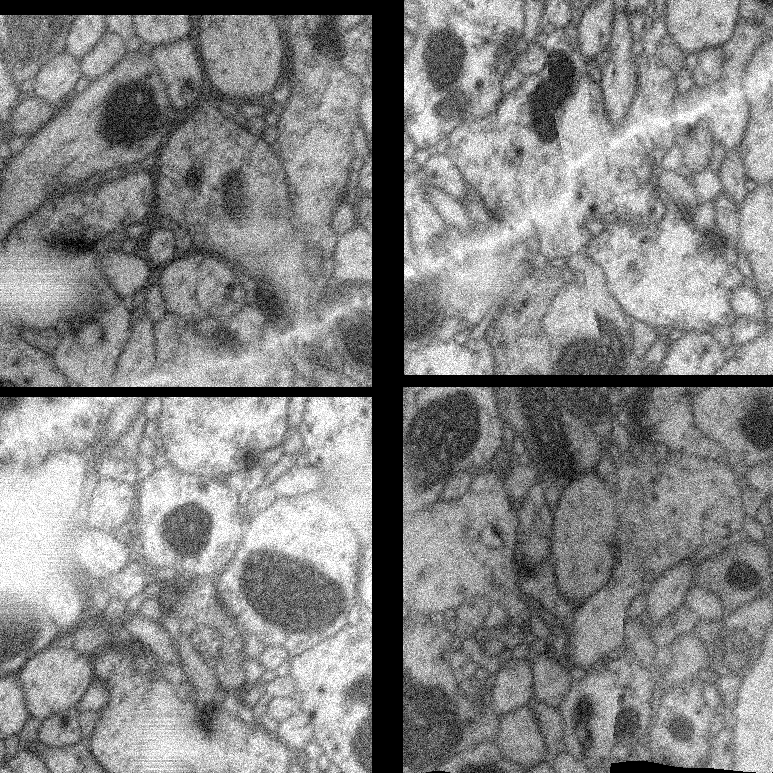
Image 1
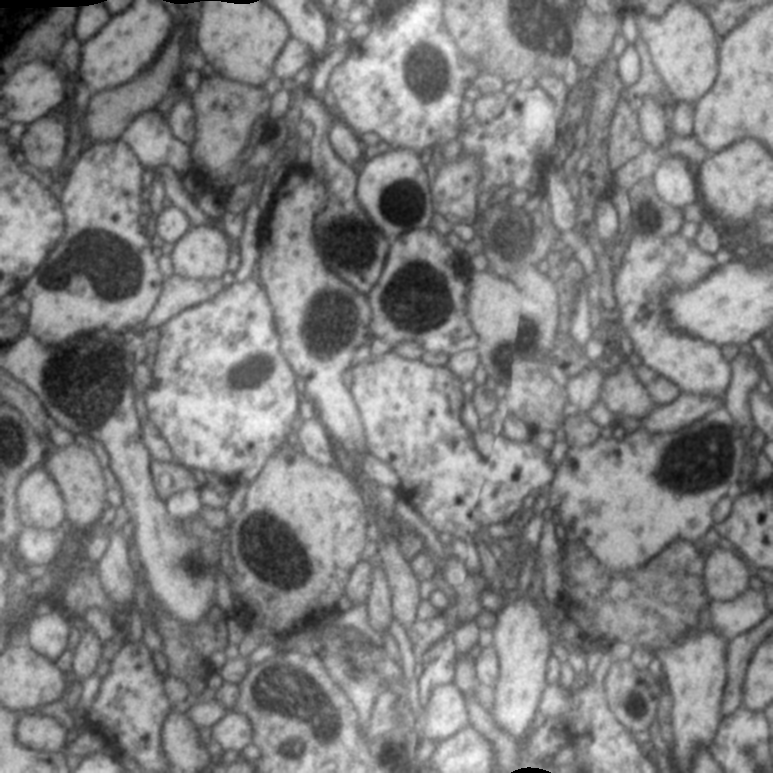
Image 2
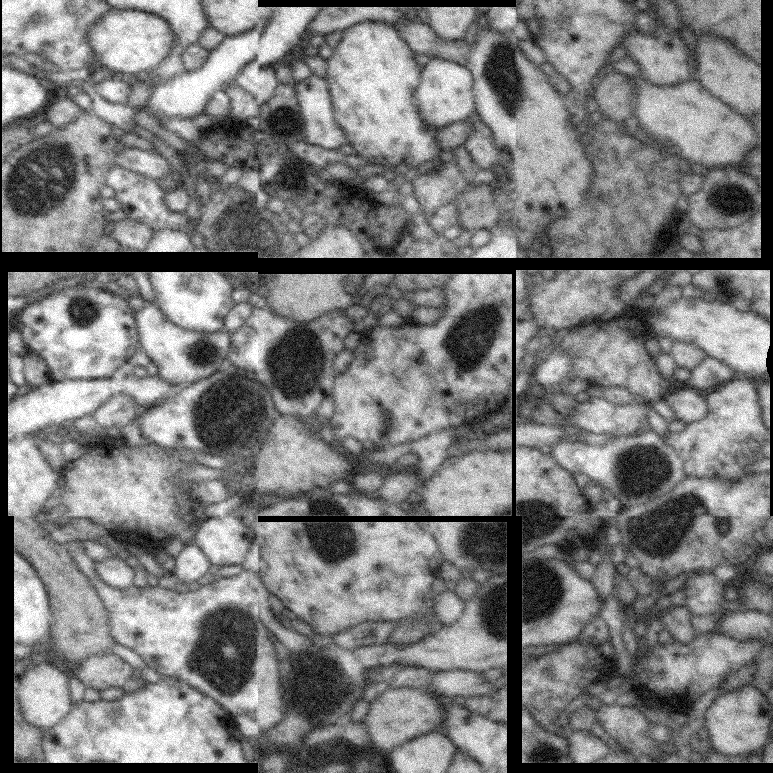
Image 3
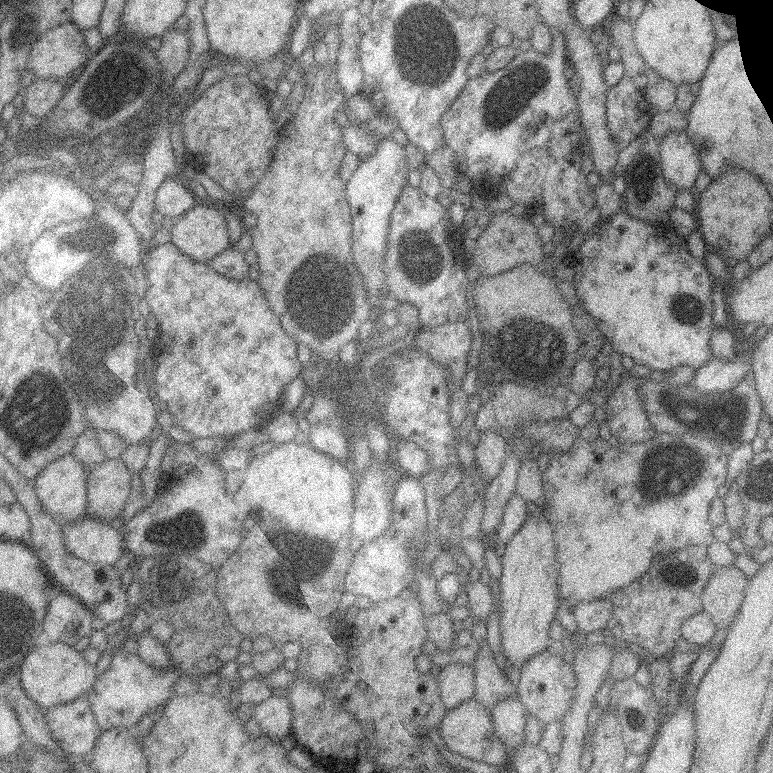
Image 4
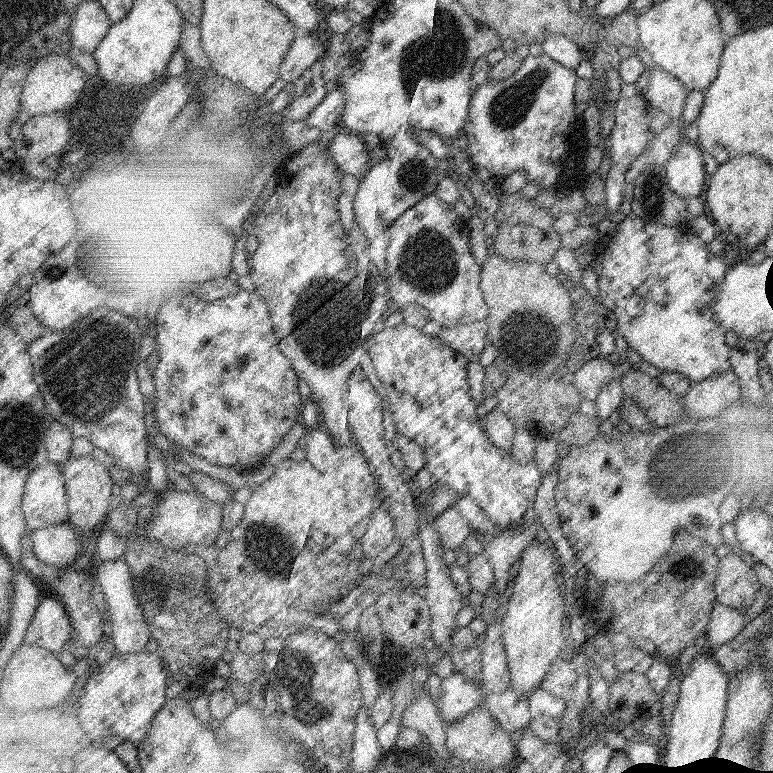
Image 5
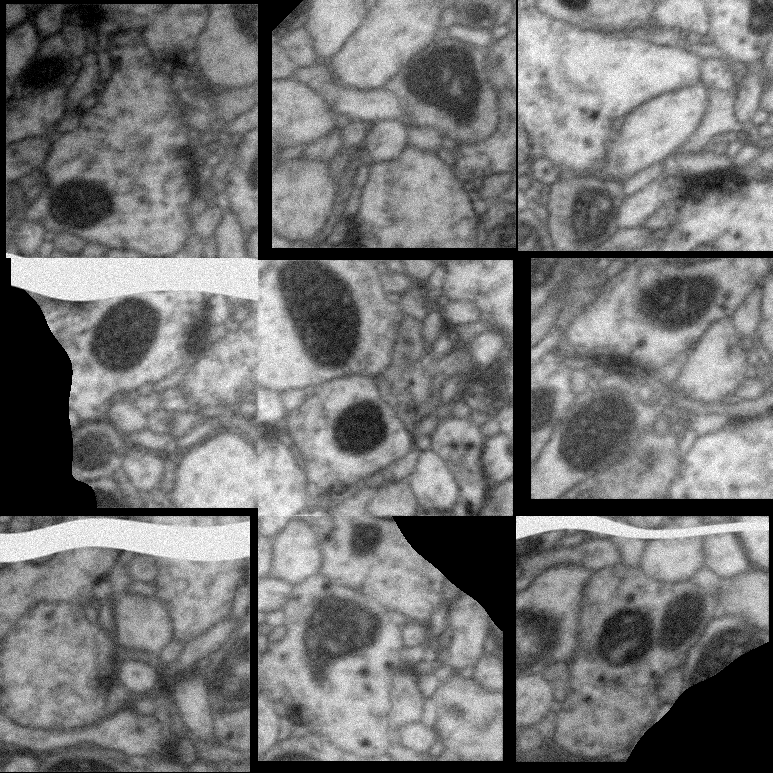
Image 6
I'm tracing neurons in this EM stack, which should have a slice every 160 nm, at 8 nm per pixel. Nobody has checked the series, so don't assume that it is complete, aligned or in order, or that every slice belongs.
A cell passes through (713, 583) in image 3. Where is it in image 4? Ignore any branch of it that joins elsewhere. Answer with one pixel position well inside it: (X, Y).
(276, 716)

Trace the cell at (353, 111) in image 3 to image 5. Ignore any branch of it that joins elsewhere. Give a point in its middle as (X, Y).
(753, 299)

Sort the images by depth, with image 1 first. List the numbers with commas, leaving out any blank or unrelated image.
1, 6, 4, 5, 2, 3

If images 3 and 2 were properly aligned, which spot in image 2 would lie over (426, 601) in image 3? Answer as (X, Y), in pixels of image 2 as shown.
(186, 481)

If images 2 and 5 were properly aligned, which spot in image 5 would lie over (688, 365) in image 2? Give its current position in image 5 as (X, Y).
(689, 364)

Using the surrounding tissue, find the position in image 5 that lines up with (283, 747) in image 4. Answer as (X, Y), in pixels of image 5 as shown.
(276, 721)

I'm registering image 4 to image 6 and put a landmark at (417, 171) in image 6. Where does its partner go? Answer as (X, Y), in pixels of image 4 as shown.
(679, 334)

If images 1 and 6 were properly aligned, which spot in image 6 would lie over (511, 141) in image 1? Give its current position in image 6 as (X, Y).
(133, 205)

